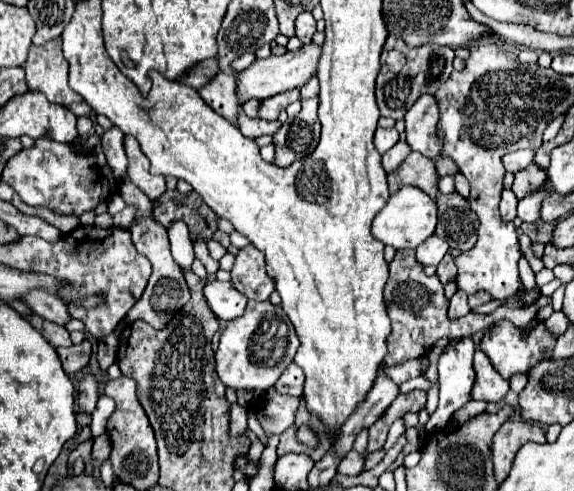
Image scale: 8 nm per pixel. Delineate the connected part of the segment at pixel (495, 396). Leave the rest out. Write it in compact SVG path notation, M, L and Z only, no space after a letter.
M476 348L476 354L474 354L474 370L478 376L478 382L474 384L474 394L472 394L474 400L486 400L496 404L508 394L510 390L508 380L504 380L494 370L494 366L490 364L490 358L480 348Z

